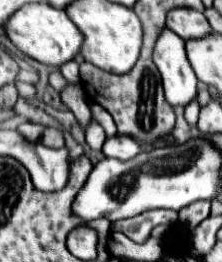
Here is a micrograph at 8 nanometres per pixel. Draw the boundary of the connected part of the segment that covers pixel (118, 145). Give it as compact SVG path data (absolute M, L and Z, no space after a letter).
M113 135L113 137L105 139L101 151L105 157L115 157L115 159L127 161L127 159L135 157L137 153L141 153L141 147L135 139L127 139L123 135Z

